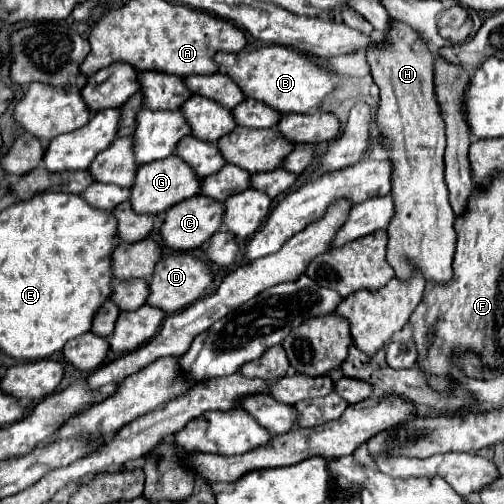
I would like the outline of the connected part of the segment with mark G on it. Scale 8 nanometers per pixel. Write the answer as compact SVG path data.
M171 155L169 159L151 161L151 163L137 167L137 177L131 187L129 201L131 201L135 213L159 215L159 213L165 213L175 203L197 195L199 187L201 187L201 179L195 175L195 171L185 161L181 161L177 155Z

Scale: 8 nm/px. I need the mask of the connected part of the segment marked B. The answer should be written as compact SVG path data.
M281 45L261 47L257 51L239 51L239 53L217 53L215 63L221 65L223 73L229 75L237 87L245 93L247 99L261 101L269 105L271 109L281 109L279 113L307 113L309 109L315 109L327 93L331 93L337 85L341 85L341 79L327 69L321 69L317 65L311 65L311 61L293 51L285 49Z

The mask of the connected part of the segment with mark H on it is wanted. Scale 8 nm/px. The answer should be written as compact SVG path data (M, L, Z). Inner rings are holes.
M393 23L385 35L381 49L369 49L367 61L371 75L381 89L381 103L377 123L385 135L385 147L393 163L395 215L387 229L387 261L399 279L411 277L413 265L421 269L425 279L447 283L453 277L451 261L455 253L453 209L447 199L447 185L443 179L443 151L445 125L433 91L433 61L429 47L409 25Z

